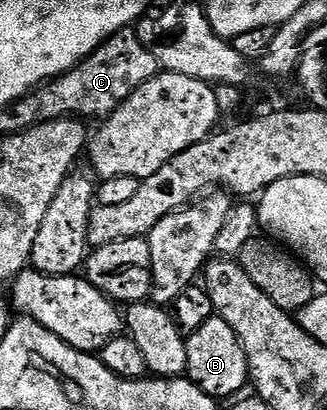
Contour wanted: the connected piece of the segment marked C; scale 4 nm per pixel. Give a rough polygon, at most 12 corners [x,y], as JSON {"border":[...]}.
{"border":[[137,29],[19,98],[19,131],[105,120],[159,73]]}

